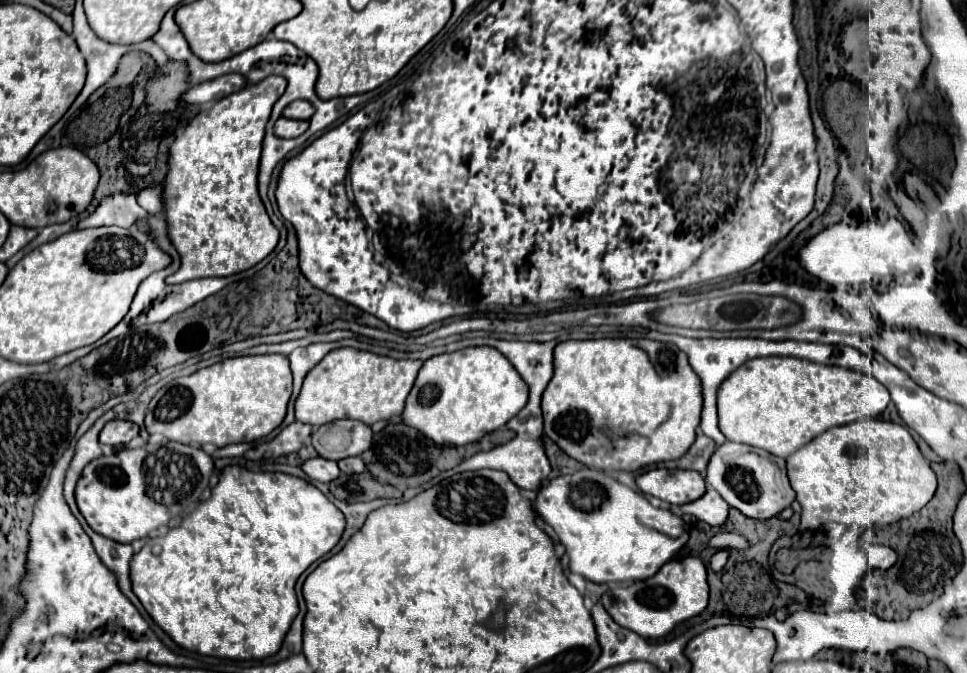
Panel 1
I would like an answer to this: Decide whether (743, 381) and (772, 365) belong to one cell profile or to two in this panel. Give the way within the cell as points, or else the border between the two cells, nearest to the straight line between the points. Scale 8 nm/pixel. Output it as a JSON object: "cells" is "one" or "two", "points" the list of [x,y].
{"cells":"one","points":[[755,373]]}

